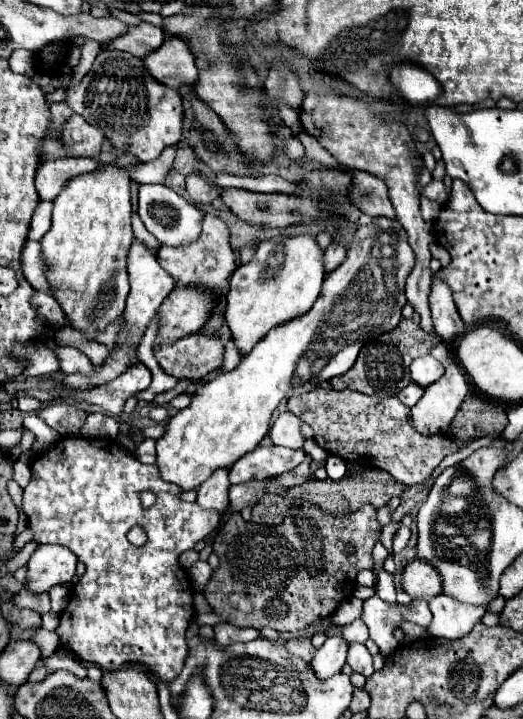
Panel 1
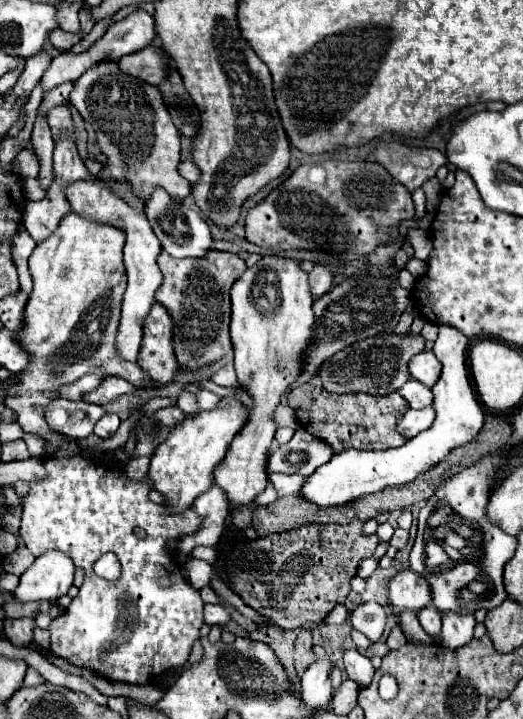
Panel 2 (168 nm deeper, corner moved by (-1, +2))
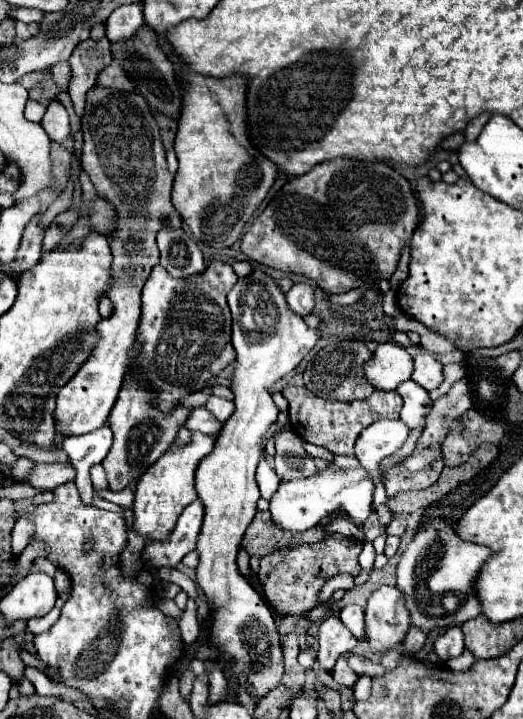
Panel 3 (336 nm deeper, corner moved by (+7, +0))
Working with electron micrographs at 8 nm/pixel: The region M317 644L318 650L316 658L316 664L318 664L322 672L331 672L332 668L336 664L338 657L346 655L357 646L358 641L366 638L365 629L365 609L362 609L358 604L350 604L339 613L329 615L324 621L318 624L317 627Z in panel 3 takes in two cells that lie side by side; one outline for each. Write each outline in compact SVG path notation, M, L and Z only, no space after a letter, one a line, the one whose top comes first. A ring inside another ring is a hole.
M350 604L337 614L353 637L360 641L366 638L365 609L362 609L358 604Z
M338 614L329 615L317 627L317 644L318 650L316 664L318 664L322 672L331 672L336 664L338 657L346 655L358 644L358 639L353 637L350 630L342 624Z

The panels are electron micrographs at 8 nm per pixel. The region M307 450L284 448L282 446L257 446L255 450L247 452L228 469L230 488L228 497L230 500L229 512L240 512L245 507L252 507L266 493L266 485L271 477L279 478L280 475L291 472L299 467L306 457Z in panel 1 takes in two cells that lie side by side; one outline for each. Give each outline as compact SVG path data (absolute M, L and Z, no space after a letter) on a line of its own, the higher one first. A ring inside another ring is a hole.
M257 446L247 452L228 469L230 485L238 485L249 481L266 481L271 477L291 472L299 467L306 457L307 450L284 448L282 446Z
M249 481L238 485L230 485L228 497L229 512L240 512L245 507L252 507L266 493L266 481Z

